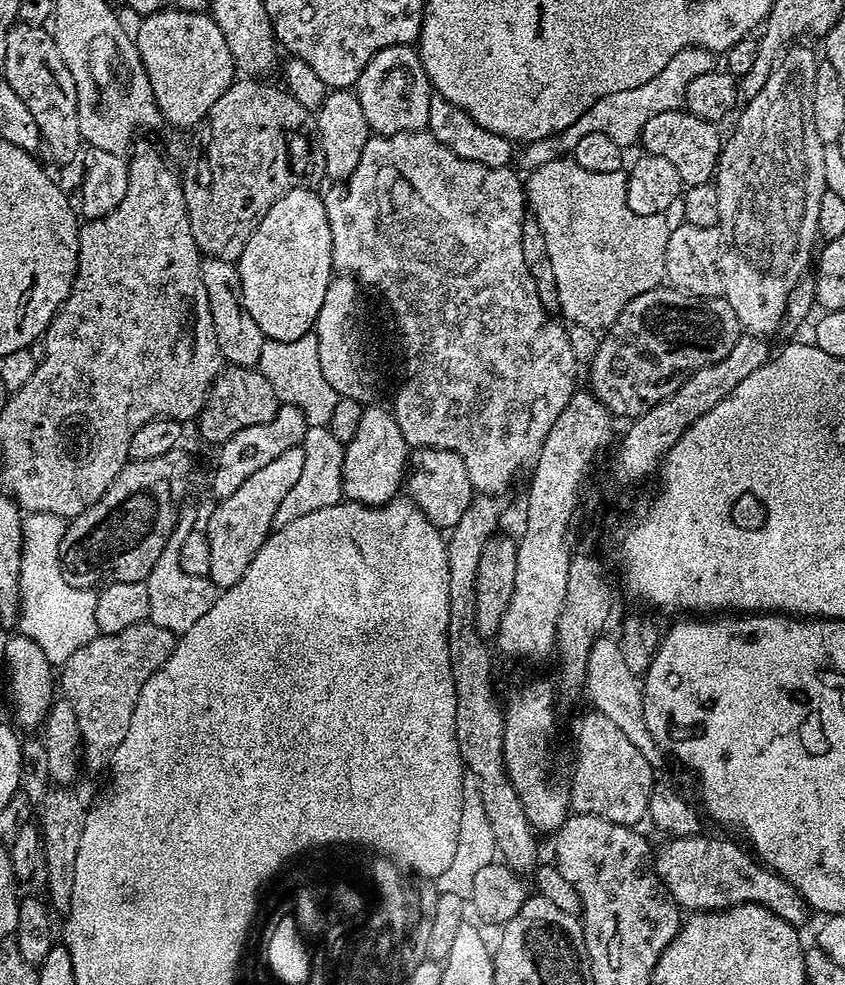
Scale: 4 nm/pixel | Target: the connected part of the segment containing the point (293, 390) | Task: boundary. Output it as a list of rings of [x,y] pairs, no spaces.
[[[315,331],[307,332],[297,340],[268,340],[262,346],[258,370],[274,386],[274,394],[281,404],[293,404],[314,428],[323,428],[331,422],[331,415],[338,399],[337,392],[326,382],[318,362],[318,338]]]

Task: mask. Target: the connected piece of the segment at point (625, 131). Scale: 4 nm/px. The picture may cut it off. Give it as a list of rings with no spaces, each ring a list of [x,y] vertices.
[[[683,48],[678,54],[674,54],[674,58],[670,58],[670,62],[666,62],[666,66],[662,66],[662,70],[658,70],[658,74],[654,74],[654,78],[650,78],[650,82],[642,82],[642,86],[634,86],[634,90],[618,90],[618,94],[606,94],[606,98],[598,98],[598,102],[594,102],[594,106],[590,106],[590,110],[586,110],[586,114],[582,114],[578,122],[566,126],[566,130],[555,132],[546,138],[527,141],[521,147],[524,149],[521,152],[519,149],[515,157],[515,167],[524,174],[538,170],[538,166],[546,166],[546,162],[567,157],[574,146],[578,146],[581,138],[595,132],[606,134],[606,138],[614,138],[620,148],[631,149],[631,144],[635,145],[639,141],[650,118],[657,114],[675,112],[683,105],[686,86],[690,86],[690,82],[694,82],[694,78],[698,78],[700,74],[713,71],[712,60],[713,53],[707,52],[705,48]]]

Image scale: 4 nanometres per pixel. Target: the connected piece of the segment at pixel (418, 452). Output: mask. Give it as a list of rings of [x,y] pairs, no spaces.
[[[418,448],[411,453],[406,492],[422,510],[422,514],[426,514],[428,521],[441,530],[454,527],[458,518],[466,514],[466,506],[470,506],[474,495],[470,474],[466,474],[466,462],[462,462],[458,454],[441,448]]]

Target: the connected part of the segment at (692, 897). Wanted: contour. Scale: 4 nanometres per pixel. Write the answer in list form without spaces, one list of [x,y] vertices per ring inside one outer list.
[[[704,835],[673,836],[665,839],[665,844],[658,848],[654,856],[654,867],[660,881],[668,887],[668,893],[675,898],[681,909],[691,910],[693,913],[718,912],[722,908],[733,908],[735,904],[761,904],[763,908],[778,914],[778,918],[793,926],[800,926],[810,915],[803,894],[789,880],[782,879],[779,874],[761,863],[751,851],[743,852],[732,840],[719,840],[716,836]]]

